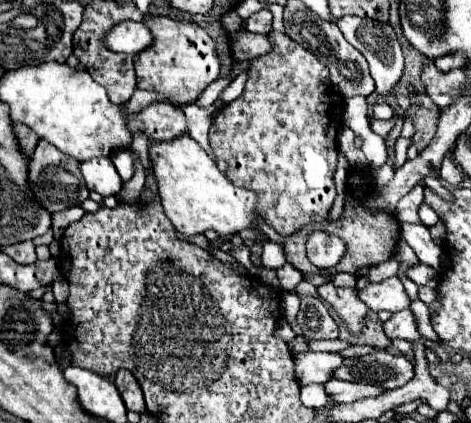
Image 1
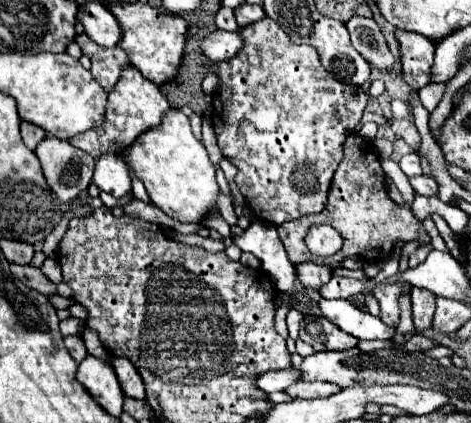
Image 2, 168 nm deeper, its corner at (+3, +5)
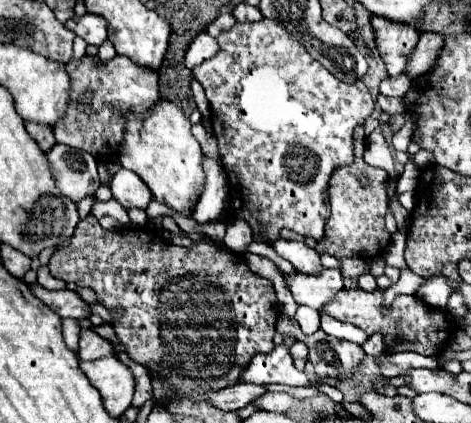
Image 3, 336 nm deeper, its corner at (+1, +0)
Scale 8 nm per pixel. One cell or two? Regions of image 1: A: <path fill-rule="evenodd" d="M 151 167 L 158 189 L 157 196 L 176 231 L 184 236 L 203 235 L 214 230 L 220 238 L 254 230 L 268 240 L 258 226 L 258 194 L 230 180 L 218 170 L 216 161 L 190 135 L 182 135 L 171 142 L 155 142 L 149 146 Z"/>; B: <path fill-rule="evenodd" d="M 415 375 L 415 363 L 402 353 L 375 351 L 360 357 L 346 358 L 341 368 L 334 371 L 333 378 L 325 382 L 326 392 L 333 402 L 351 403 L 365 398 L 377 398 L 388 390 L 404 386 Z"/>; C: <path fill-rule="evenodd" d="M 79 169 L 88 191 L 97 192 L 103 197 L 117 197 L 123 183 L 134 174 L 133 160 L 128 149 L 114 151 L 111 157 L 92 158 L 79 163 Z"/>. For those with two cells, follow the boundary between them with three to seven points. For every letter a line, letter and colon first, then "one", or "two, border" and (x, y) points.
A: one
B: two, border (333, 378), (336, 377), (352, 382), (374, 383), (381, 385), (386, 390)
C: two, border (111, 157), (111, 163), (123, 182)

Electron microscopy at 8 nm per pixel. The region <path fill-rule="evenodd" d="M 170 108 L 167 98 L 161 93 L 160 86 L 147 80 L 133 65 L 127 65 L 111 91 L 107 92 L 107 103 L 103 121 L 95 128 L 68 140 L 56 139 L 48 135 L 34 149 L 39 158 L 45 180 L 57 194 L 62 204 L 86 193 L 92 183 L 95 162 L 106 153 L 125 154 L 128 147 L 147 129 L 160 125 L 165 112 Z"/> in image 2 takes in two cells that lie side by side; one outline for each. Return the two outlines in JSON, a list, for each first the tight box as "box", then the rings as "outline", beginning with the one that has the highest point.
[{"box":[68,64,170,160],"outline":[[[129,64],[121,71],[113,89],[107,92],[105,113],[100,125],[68,140],[71,145],[89,153],[95,160],[106,153],[123,155],[141,133],[160,125],[163,115],[169,108],[170,103],[161,93],[160,86],[147,80],[137,68]]]},{"box":[34,135,95,204],"outline":[[[48,135],[37,144],[34,149],[39,158],[42,171],[45,174],[45,180],[49,184],[51,190],[57,194],[62,204],[71,203],[72,200],[86,193],[87,187],[92,183],[93,172],[95,167],[95,158],[89,153],[78,149],[69,143],[69,140],[56,139]]]}]

